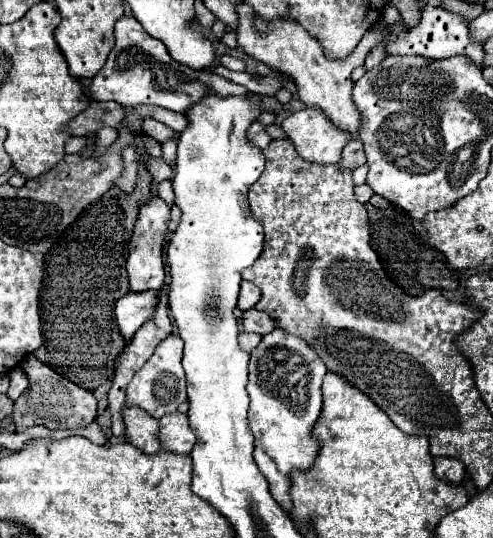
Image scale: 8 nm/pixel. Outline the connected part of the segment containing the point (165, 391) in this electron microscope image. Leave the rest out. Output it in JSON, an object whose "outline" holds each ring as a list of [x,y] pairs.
{"outline":[[[171,333],[161,341],[149,361],[133,375],[133,379],[127,385],[127,407],[141,407],[147,411],[153,419],[161,419],[167,413],[173,413],[179,409],[181,403],[187,401],[187,379],[181,367],[181,355],[183,355],[183,341],[179,335]]]}

